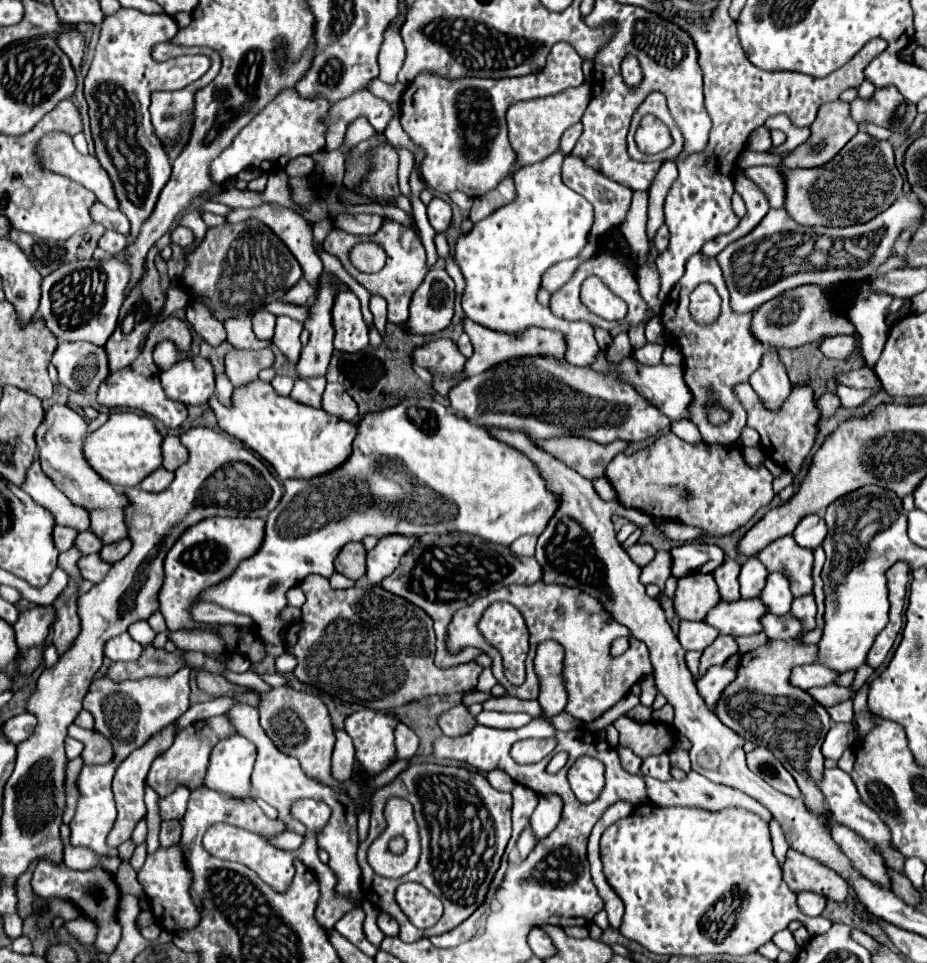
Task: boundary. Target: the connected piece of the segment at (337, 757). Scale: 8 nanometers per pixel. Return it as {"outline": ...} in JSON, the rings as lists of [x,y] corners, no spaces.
{"outline":[[[334,728],[334,732],[336,732],[336,748],[332,756],[332,776],[338,780],[346,780],[352,776],[354,770],[354,746],[352,738],[344,730]]]}

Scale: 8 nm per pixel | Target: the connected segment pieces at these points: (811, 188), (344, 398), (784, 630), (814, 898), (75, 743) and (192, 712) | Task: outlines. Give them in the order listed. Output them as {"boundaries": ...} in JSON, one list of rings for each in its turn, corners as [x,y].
{"boundaries":[[[[860,130],[828,164],[818,168],[786,170],[786,210],[802,226],[852,226],[884,212],[902,194],[902,176],[894,162],[894,148],[888,140],[876,140]]],[[[340,384],[326,386],[322,396],[322,410],[342,420],[354,420],[354,400],[346,392],[340,394]]],[[[786,612],[782,616],[766,614],[762,618],[764,632],[770,640],[794,640],[802,636],[802,622],[792,616],[792,612]]],[[[810,891],[798,893],[797,902],[800,910],[807,916],[821,915],[824,908],[826,908],[826,898]]],[[[66,738],[66,756],[68,756],[68,760],[74,760],[74,758],[78,758],[78,756],[82,754],[82,748],[84,748],[84,744],[82,744],[80,740]]],[[[214,698],[205,702],[191,704],[189,709],[176,721],[178,730],[182,730],[194,722],[207,720],[213,716],[224,714],[232,708],[232,698]]]]}

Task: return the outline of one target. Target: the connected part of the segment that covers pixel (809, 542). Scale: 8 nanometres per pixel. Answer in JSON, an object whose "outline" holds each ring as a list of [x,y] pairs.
{"outline":[[[812,514],[812,516],[806,516],[800,520],[800,524],[796,526],[792,536],[802,548],[816,550],[818,546],[822,546],[826,534],[828,534],[828,528],[826,528],[824,520],[820,516]]]}

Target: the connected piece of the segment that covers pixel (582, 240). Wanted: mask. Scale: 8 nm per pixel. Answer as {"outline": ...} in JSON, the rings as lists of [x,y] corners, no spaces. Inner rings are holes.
{"outline":[[[554,152],[552,156],[548,156],[542,162],[520,168],[514,174],[514,182],[516,182],[516,190],[518,190],[516,198],[508,206],[502,206],[488,218],[477,222],[470,232],[462,233],[455,247],[458,245],[470,246],[470,250],[455,250],[454,260],[466,278],[462,308],[470,320],[474,320],[476,324],[480,324],[484,328],[504,332],[504,334],[514,334],[514,336],[522,334],[524,330],[528,330],[532,326],[562,332],[564,340],[566,340],[564,360],[574,366],[592,366],[596,356],[600,354],[600,348],[594,340],[594,328],[580,320],[578,322],[558,320],[550,312],[550,308],[544,308],[536,300],[540,282],[542,282],[542,274],[548,270],[548,266],[554,266],[560,260],[576,258],[582,252],[582,248],[586,246],[588,234],[590,234],[590,228],[594,222],[592,204],[586,202],[582,196],[578,196],[574,190],[570,190],[562,182],[562,176],[560,176],[562,160],[564,160],[564,156],[560,152]]]}

